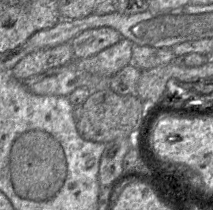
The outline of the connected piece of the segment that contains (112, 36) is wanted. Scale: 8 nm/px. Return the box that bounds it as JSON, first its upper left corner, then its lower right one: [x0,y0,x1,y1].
[70,27,121,59]

